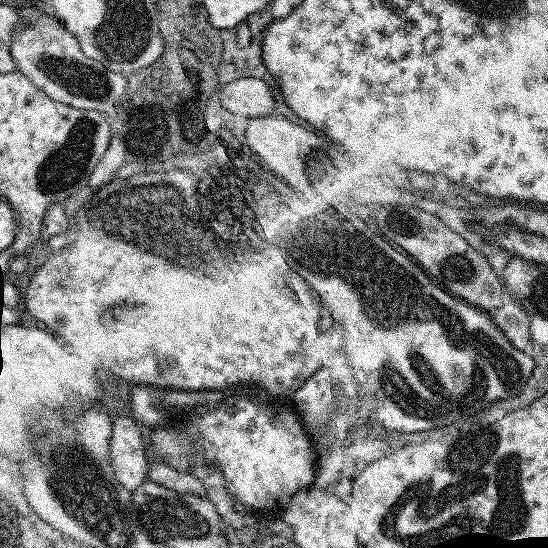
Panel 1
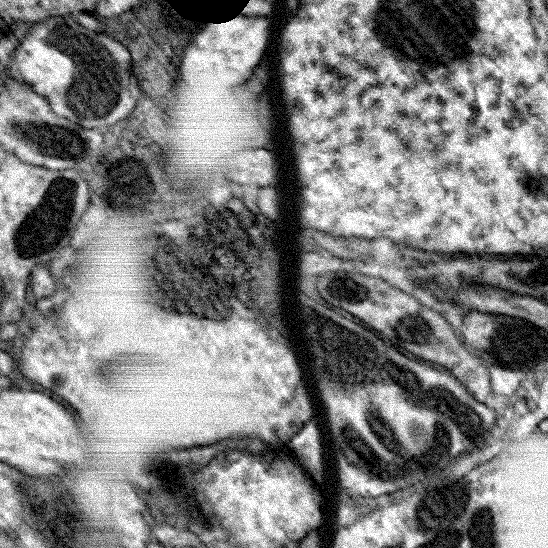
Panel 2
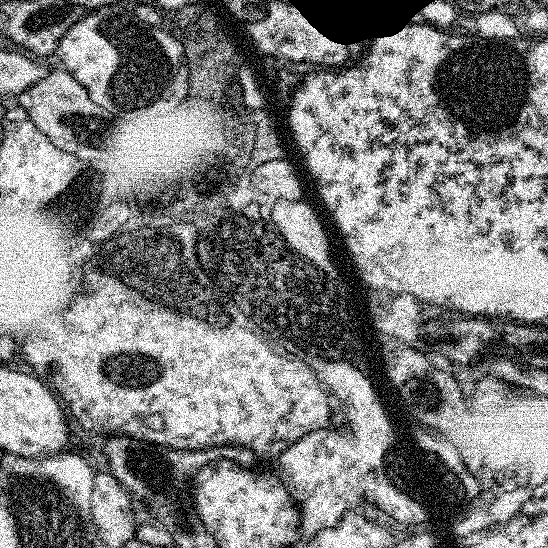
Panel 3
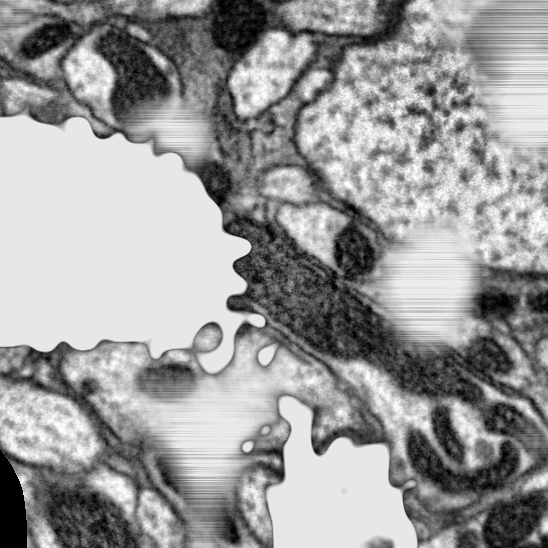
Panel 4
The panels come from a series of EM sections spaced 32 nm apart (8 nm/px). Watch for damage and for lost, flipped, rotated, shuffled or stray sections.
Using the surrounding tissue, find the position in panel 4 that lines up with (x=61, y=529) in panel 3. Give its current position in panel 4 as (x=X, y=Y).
(x=111, y=546)

